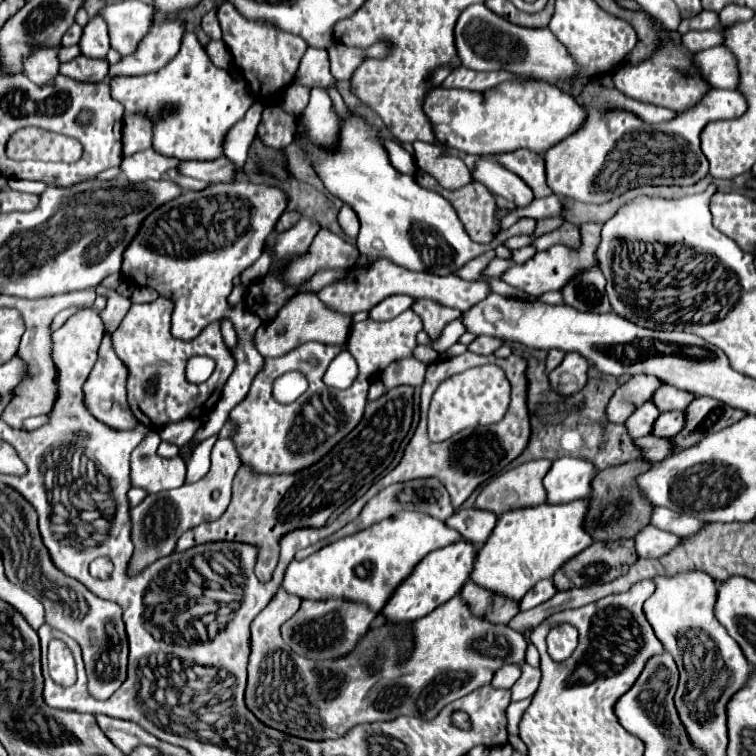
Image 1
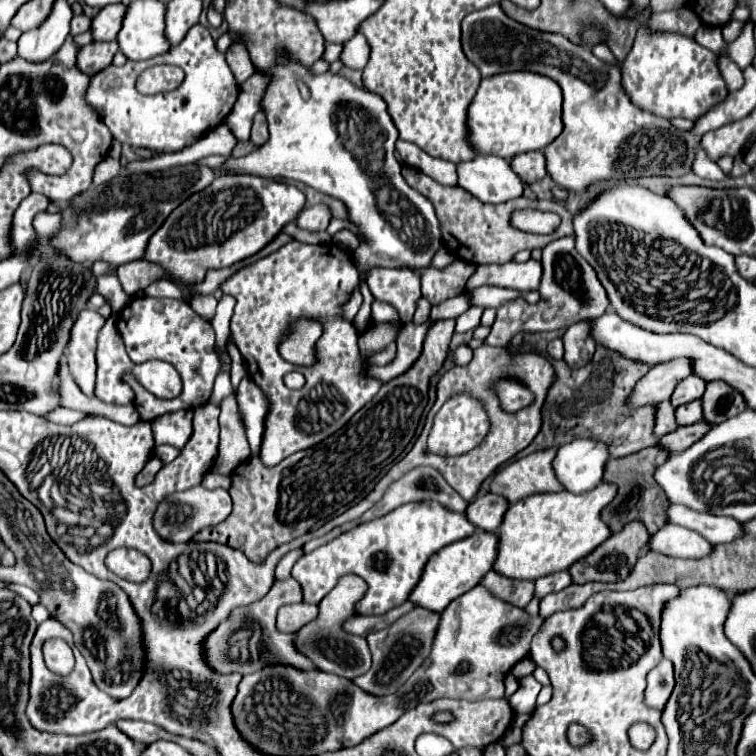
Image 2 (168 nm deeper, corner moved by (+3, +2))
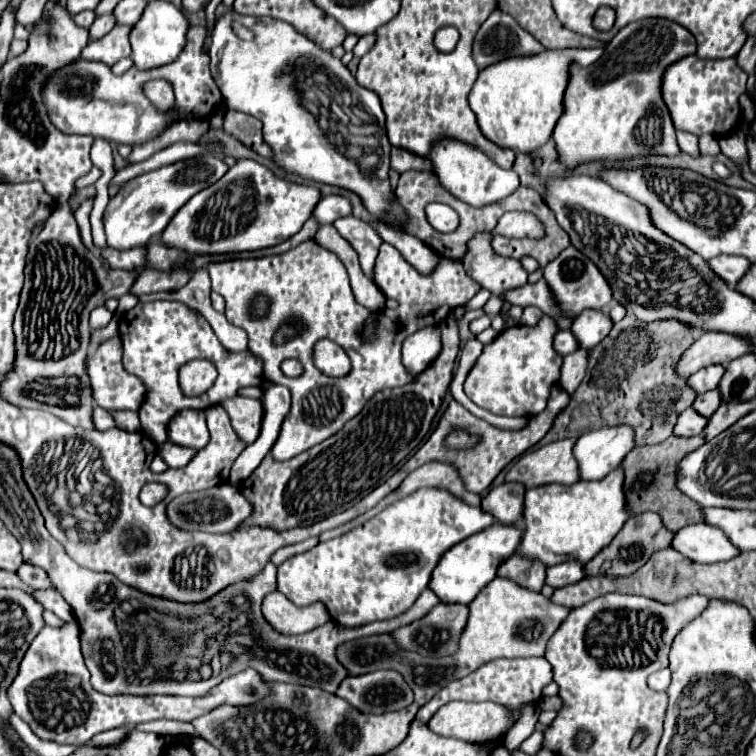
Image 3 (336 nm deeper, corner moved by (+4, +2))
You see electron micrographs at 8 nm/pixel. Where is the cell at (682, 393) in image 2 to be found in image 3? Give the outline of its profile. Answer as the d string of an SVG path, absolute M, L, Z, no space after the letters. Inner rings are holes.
M710 365L710 367L704 367L700 369L698 373L694 373L690 379L688 379L688 385L692 389L696 389L696 393L706 393L706 391L712 391L718 387L718 381L724 373L724 367L720 365Z

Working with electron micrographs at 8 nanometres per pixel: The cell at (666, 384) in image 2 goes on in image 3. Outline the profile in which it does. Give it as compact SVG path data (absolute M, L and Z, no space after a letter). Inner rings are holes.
M704 333L690 345L676 363L678 377L690 377L708 365L728 365L732 359L750 353L750 343L728 333Z

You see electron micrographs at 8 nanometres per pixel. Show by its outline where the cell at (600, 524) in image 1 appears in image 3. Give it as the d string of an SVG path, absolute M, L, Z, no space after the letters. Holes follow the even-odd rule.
M668 437L668 441L662 441L658 445L644 445L644 447L634 447L622 461L622 469L624 469L624 493L626 493L626 509L632 515L644 513L644 511L654 511L660 515L660 519L664 521L664 527L670 529L672 533L692 525L692 523L700 523L702 521L702 513L700 513L700 505L694 503L692 499L688 499L686 495L682 495L676 485L674 485L674 477L676 477L676 465L678 461L698 449L704 443L704 437Z

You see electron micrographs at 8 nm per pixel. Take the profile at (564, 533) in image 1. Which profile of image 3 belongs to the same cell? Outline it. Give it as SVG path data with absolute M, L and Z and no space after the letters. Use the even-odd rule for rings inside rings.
M618 467L600 481L576 481L574 485L544 485L526 491L524 533L516 549L520 557L540 561L546 567L576 559L582 565L600 553L630 517L624 511L624 471Z

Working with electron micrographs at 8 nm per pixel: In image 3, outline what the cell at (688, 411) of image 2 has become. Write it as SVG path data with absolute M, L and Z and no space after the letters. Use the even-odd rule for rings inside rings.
M708 391L708 393L702 393L700 397L696 397L696 401L692 403L692 407L696 407L696 413L700 413L702 417L710 417L718 407L720 407L720 395L718 391Z

